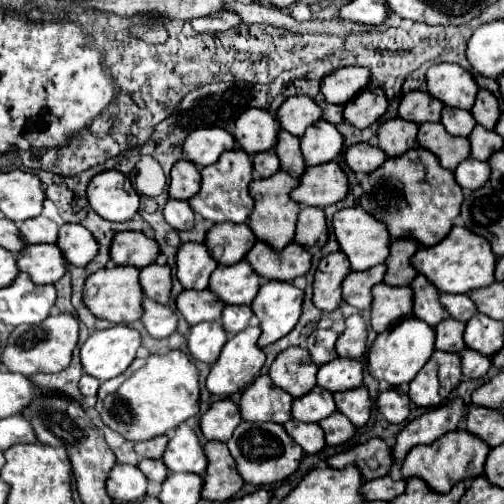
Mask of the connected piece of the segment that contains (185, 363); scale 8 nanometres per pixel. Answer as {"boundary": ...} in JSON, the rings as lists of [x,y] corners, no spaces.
{"boundary":[[[169,350],[163,356],[151,354],[149,358],[135,358],[127,372],[101,384],[97,412],[103,422],[125,436],[127,440],[141,442],[161,434],[169,434],[181,422],[199,412],[199,370],[183,350]]]}

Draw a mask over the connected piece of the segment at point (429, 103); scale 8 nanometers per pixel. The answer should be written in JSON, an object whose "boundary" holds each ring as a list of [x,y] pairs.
{"boundary":[[[423,90],[407,92],[399,104],[399,116],[439,116],[439,118],[405,118],[413,120],[415,124],[423,124],[427,120],[441,120],[441,110],[443,102]]]}

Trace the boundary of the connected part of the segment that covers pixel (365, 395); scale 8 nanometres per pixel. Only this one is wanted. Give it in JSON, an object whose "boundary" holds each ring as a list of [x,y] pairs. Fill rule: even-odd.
{"boundary":[[[365,386],[345,390],[345,392],[335,392],[335,404],[339,412],[343,412],[357,428],[365,426],[371,418],[373,402],[369,398],[369,390]]]}

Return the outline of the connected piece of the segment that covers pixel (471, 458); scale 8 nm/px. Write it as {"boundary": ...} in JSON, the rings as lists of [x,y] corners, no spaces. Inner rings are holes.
{"boundary":[[[455,430],[455,432],[447,432],[447,436],[441,436],[429,446],[411,448],[411,452],[403,460],[401,472],[405,478],[409,476],[421,478],[435,492],[449,492],[457,482],[479,476],[483,472],[487,454],[489,454],[489,446],[483,444],[483,440],[477,440],[467,430]]]}

